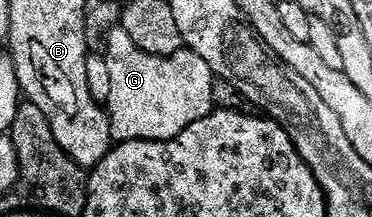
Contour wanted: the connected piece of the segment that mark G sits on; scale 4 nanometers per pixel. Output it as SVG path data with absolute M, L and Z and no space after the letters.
M121 26L113 28L106 43L104 57L112 74L112 92L108 101L110 118L110 135L115 141L124 140L171 140L180 135L192 122L200 122L200 118L215 111L212 98L214 89L214 71L200 58L200 54L183 50L171 56L153 56L136 46L132 38L128 38L128 30Z

